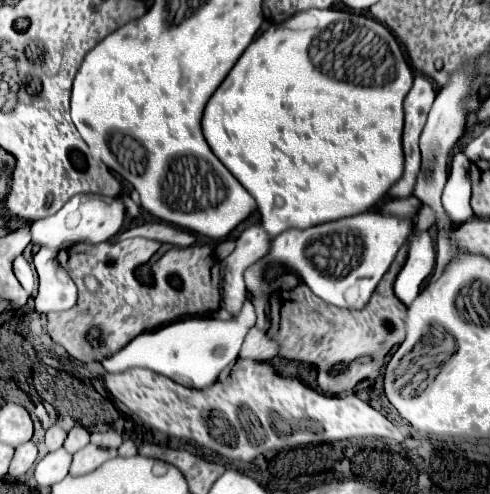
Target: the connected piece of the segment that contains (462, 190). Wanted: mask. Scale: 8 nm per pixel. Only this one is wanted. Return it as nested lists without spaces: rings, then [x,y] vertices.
[[[457,152],[451,160],[451,172],[445,186],[445,210],[451,214],[451,220],[455,222],[455,226],[473,218],[473,210],[469,204],[471,200],[469,166],[471,166],[471,160],[467,160],[463,152]]]

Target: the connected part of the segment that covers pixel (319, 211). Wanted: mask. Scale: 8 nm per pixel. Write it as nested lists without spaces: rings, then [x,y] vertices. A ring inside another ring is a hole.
[[[305,10],[305,12],[297,12],[295,16],[281,22],[281,26],[271,24],[265,34],[255,38],[247,46],[247,50],[235,62],[235,66],[231,68],[227,78],[221,82],[221,86],[209,98],[209,102],[205,106],[205,112],[203,112],[203,120],[201,120],[203,136],[205,136],[207,144],[211,146],[213,154],[223,162],[223,166],[227,170],[231,170],[231,174],[241,182],[241,186],[255,198],[257,210],[261,214],[261,222],[249,226],[237,238],[237,246],[235,246],[233,254],[229,254],[227,258],[220,262],[222,267],[221,308],[229,310],[231,314],[239,312],[239,308],[243,304],[243,270],[249,264],[253,264],[255,260],[259,260],[261,256],[267,254],[271,236],[277,236],[277,234],[281,234],[285,230],[291,230],[291,228],[303,230],[303,228],[311,228],[315,224],[325,224],[325,222],[331,222],[331,220],[357,216],[359,212],[375,208],[383,200],[387,190],[403,174],[403,148],[401,148],[403,100],[405,100],[412,84],[413,74],[411,74],[411,68],[407,66],[405,56],[403,56],[397,40],[393,38],[393,34],[383,24],[379,24],[373,18],[363,16],[363,14],[353,14],[353,12],[345,12],[345,10]]]

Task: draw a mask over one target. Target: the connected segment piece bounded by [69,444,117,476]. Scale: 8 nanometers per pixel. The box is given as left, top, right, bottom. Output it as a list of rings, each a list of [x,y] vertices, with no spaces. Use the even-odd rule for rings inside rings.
[[[87,444],[85,448],[81,448],[79,452],[73,454],[73,464],[71,464],[71,476],[83,476],[93,472],[95,468],[99,468],[103,462],[111,460],[117,456],[117,450],[105,450],[105,448],[97,448],[93,444]]]

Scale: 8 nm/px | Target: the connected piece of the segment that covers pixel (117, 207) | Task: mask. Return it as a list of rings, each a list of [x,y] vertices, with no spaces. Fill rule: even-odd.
[[[77,194],[53,216],[33,222],[31,242],[39,248],[57,248],[57,250],[79,242],[85,242],[85,244],[109,242],[113,236],[119,234],[119,230],[123,228],[123,222],[125,222],[125,206],[119,198],[105,198],[99,194]]]

